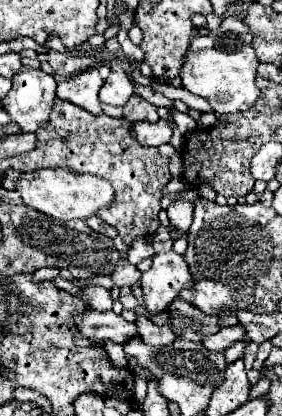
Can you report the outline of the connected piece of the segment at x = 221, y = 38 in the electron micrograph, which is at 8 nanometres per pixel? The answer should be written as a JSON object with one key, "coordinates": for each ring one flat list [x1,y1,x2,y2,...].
{"coordinates":[[226,16,210,36,194,36,180,70,182,88,206,98,216,114,234,114,252,108,260,92,254,82,258,58,250,40,250,30,234,16]]}

